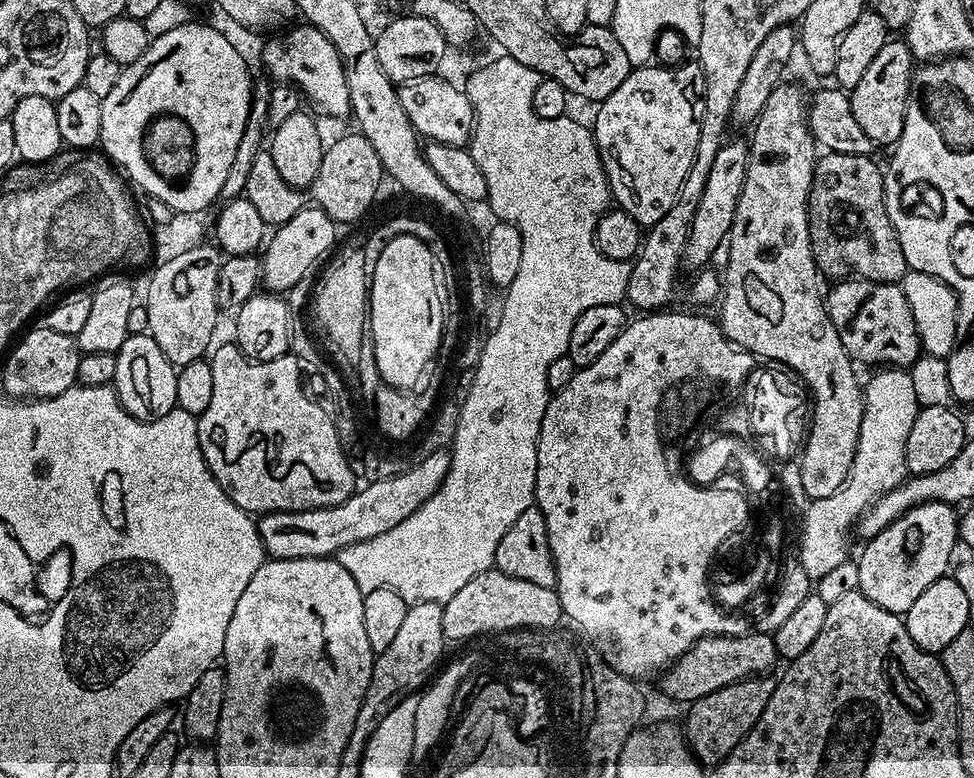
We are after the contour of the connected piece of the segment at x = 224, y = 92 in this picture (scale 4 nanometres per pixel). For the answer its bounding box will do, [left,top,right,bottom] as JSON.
[98,22,253,214]

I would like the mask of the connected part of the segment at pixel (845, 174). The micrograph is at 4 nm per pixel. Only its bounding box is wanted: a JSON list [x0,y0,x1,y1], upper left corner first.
[808,152,909,284]

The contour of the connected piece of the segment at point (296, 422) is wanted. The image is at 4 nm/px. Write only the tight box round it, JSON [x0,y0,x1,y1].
[196,342,358,514]

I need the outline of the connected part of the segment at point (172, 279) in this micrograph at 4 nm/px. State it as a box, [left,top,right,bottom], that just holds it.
[146,246,222,366]

